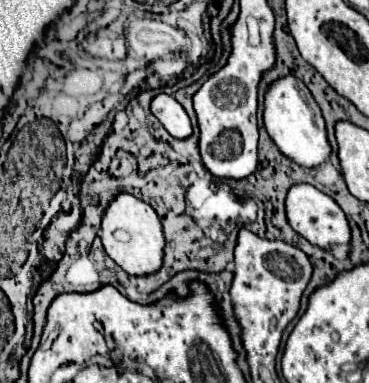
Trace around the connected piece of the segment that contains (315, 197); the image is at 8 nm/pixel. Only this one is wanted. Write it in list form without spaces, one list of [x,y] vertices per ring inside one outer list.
[[[302,183],[302,185],[294,185],[288,191],[286,215],[288,215],[292,229],[320,249],[330,249],[334,245],[350,245],[352,235],[350,235],[350,225],[348,225],[344,211],[340,209],[340,205],[332,197],[328,197],[326,193],[318,191],[312,185]]]

